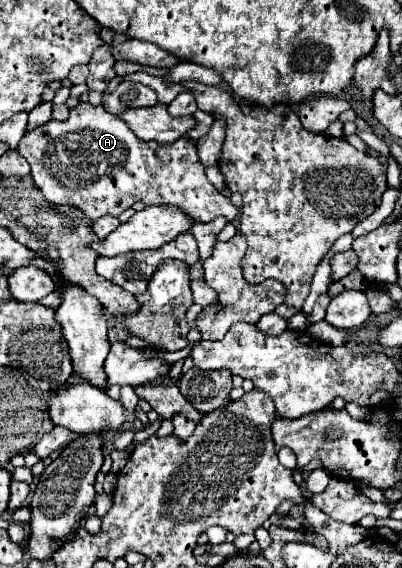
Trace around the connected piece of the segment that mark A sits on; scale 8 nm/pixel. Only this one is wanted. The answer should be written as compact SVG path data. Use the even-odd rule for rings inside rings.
M89 102L71 108L69 118L63 122L49 120L25 132L17 152L29 162L31 178L45 200L79 208L91 220L105 214L119 216L133 202L175 206L195 222L211 222L217 216L233 220L239 214L231 200L221 196L207 180L193 140L179 138L173 144L153 144L151 148L123 120L105 112L103 106L91 106Z

